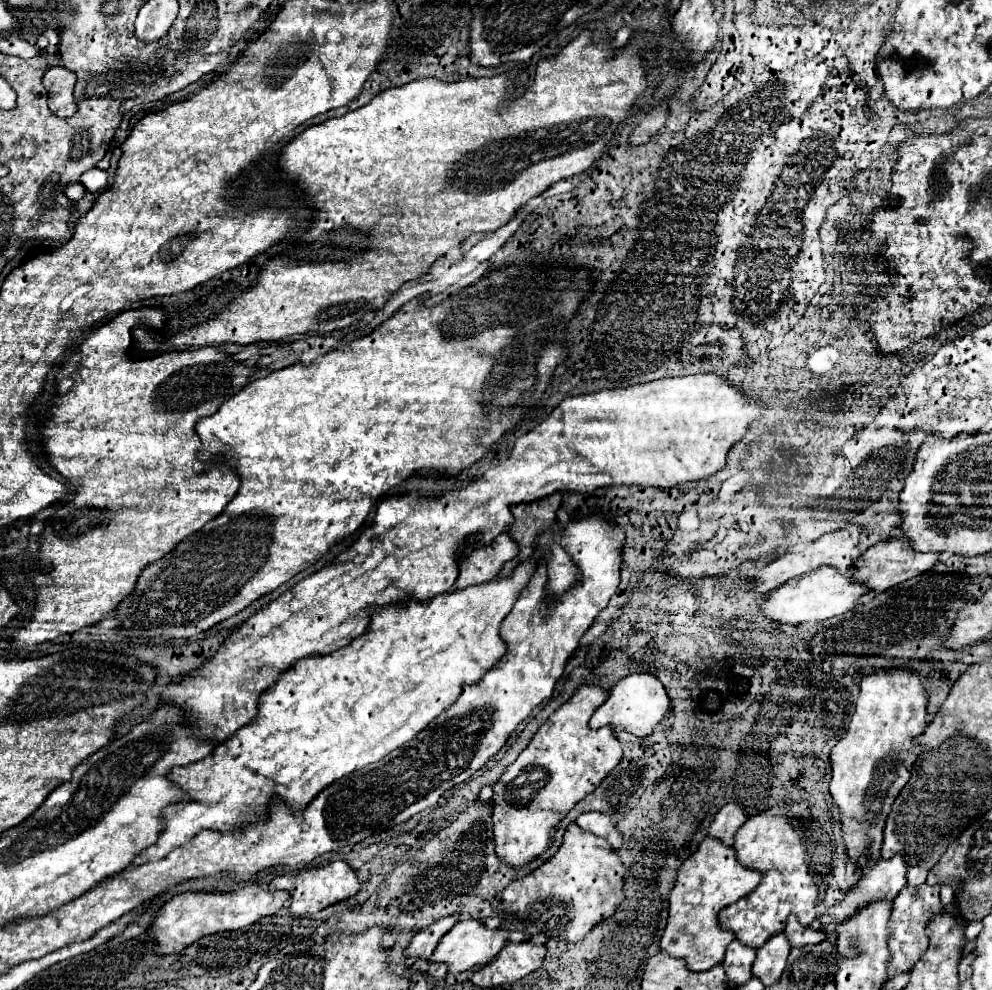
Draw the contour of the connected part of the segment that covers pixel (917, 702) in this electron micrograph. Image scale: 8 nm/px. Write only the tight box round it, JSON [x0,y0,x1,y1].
[828,668,928,868]

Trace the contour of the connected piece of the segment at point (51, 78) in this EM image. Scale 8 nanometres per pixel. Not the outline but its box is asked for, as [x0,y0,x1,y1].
[44,66,78,118]

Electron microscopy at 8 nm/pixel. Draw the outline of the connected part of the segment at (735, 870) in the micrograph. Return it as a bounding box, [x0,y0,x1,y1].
[660,838,762,972]

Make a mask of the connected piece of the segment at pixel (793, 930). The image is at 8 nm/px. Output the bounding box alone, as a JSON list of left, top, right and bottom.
[784,918,826,948]

